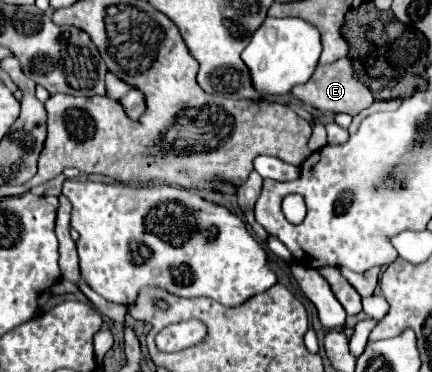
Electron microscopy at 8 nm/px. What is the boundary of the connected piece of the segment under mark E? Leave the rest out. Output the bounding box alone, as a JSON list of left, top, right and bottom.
[291,58,373,116]

